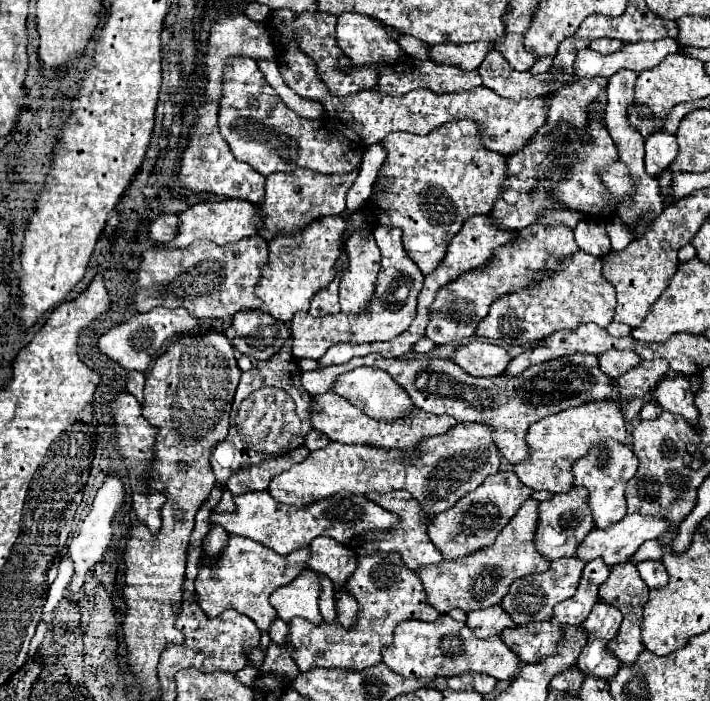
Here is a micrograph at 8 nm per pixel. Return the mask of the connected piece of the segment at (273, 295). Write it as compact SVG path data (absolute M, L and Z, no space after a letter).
M321 217L299 231L295 237L277 237L269 241L269 265L261 271L263 277L257 285L257 295L265 305L265 311L281 321L291 321L297 311L307 311L313 293L323 289L335 275L335 261L341 253L341 235L345 231L345 219Z

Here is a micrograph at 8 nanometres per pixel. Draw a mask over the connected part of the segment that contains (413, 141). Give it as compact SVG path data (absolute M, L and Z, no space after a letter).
M453 119L427 135L391 133L381 141L387 149L387 159L377 181L385 185L385 193L371 195L363 207L377 217L379 225L391 225L403 231L403 247L425 275L443 261L449 241L469 217L491 213L495 201L503 193L503 183L509 179L507 157L485 149L479 135L479 125L473 119Z

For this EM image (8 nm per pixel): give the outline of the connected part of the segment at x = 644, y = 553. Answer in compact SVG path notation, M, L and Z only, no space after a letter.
M651 539L651 541L645 541L645 545L641 545L635 551L631 561L639 563L639 561L645 561L645 559L663 559L663 553L665 553L665 549L663 549L661 541L659 539Z

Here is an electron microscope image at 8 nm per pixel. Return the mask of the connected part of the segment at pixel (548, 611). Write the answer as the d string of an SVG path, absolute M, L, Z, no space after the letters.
M577 557L557 559L551 563L551 567L545 573L537 573L537 575L529 575L529 577L521 577L521 579L513 581L509 593L501 601L501 607L511 615L511 619L517 625L525 625L525 623L533 623L533 621L551 621L553 607L557 603L573 597L573 593L577 591L583 567L585 567L585 561L581 561Z

